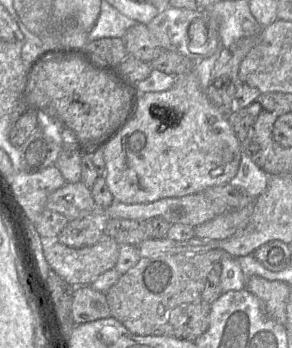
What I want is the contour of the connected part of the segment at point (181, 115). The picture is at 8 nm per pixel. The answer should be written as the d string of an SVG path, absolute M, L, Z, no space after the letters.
M195 72L175 77L174 86L167 91L136 95L127 122L103 150L105 180L115 201L145 204L164 198L202 193L208 188L230 183L238 172L241 143L228 117L209 101Z

